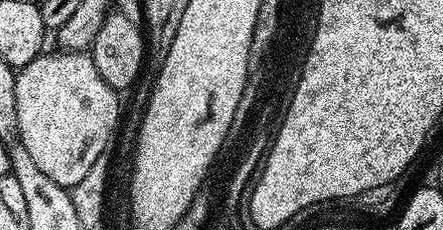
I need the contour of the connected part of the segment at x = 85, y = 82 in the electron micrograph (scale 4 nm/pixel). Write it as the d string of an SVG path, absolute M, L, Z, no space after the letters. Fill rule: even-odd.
M52 51L36 56L17 72L17 136L19 143L27 146L27 154L31 154L35 166L39 166L51 182L59 182L59 186L72 190L87 170L91 170L92 164L106 155L118 131L123 105L117 101L118 93L109 88L99 70L95 70L89 52Z

